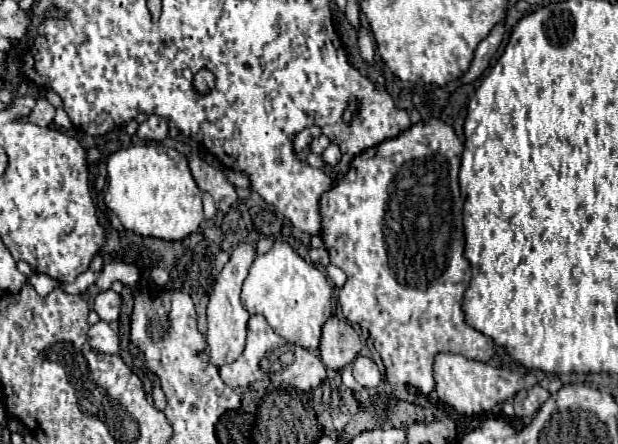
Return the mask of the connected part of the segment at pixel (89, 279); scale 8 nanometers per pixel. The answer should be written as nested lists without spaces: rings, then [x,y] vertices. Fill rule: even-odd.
[[[86,271],[86,273],[82,273],[74,283],[64,283],[62,289],[76,295],[76,293],[80,293],[80,291],[86,291],[90,285],[94,285],[96,279],[98,279],[98,275],[100,275],[100,271]]]

